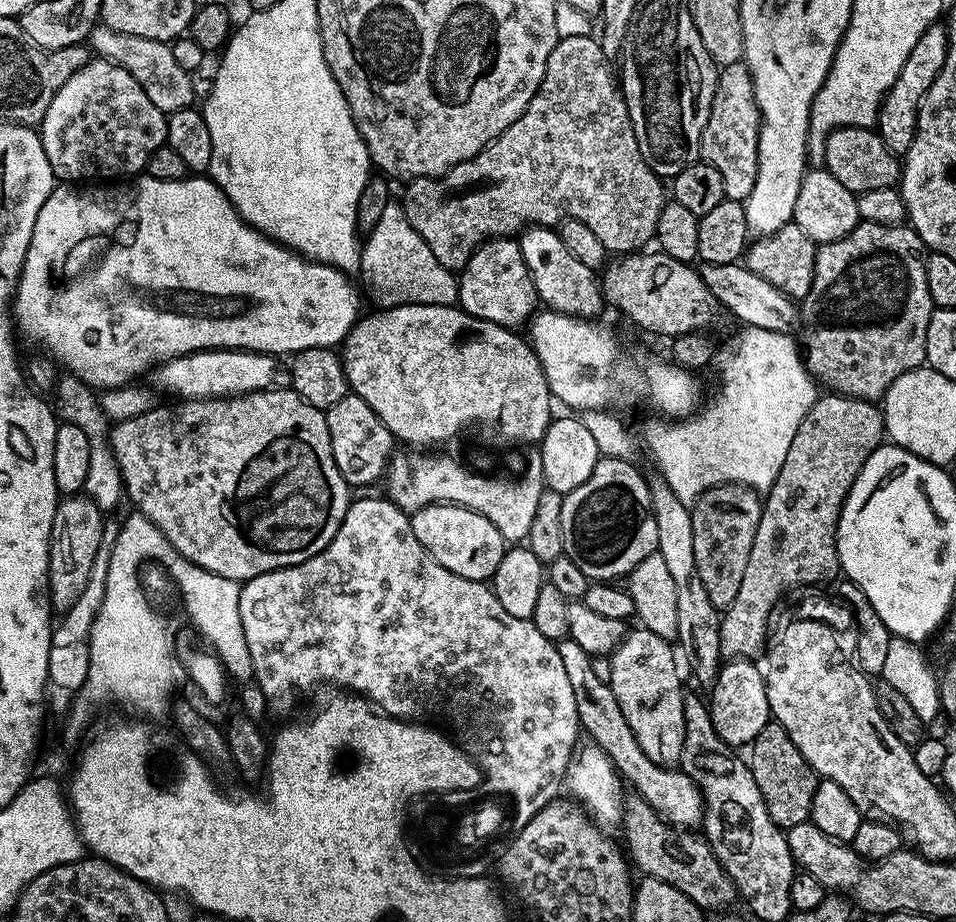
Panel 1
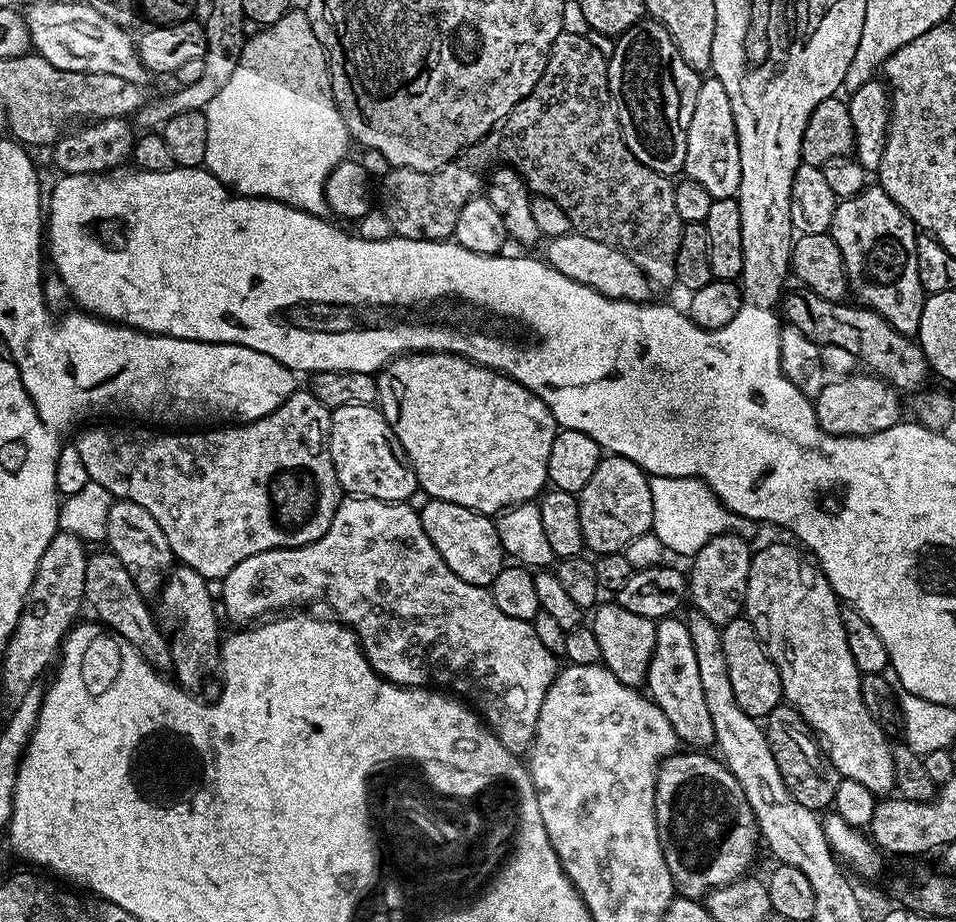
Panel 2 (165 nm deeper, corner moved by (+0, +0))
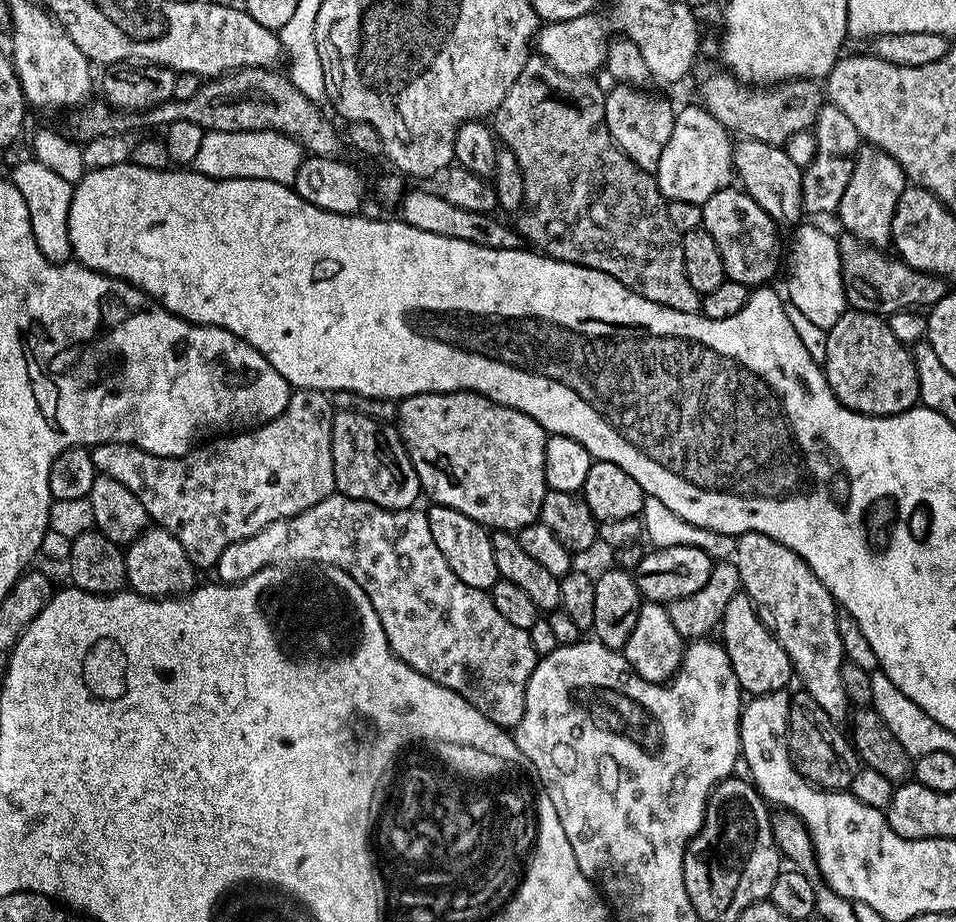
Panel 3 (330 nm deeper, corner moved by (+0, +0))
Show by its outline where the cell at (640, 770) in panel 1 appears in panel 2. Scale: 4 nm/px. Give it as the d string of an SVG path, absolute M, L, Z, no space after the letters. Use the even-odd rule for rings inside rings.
M680 750L667 756L656 770L656 825L658 842L670 870L672 887L685 900L700 900L713 888L741 879L749 871L758 848L756 819L738 786L738 778L715 755L700 750Z

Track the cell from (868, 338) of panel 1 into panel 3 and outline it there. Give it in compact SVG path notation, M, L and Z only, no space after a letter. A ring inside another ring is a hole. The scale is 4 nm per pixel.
M871 146L861 147L856 154L850 182L846 182L846 194L842 194L842 202L838 209L843 231L878 249L887 249L892 242L894 210L905 187L906 177L902 166L898 166L898 162L894 162L894 158L886 154L886 150Z

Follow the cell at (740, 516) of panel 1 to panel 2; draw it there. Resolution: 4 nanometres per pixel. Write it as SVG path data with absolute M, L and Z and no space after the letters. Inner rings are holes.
M724 532L720 536L710 538L691 557L692 576L687 577L686 588L690 593L691 607L697 612L706 614L710 622L718 626L729 624L745 611L744 599L746 586L750 578L750 562L753 549L748 548L749 541L742 536L735 536L732 532Z

